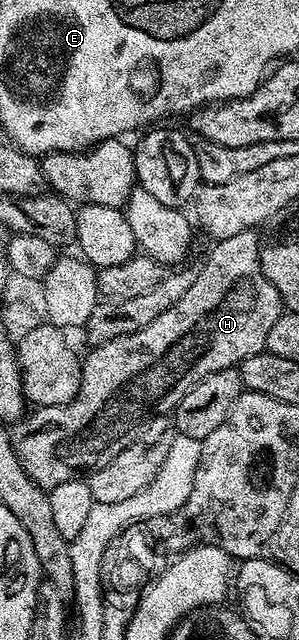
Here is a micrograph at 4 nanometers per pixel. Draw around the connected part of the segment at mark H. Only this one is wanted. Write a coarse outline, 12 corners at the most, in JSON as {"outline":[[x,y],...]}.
{"outline":[[256,229],[84,355],[61,422],[16,443],[49,491],[137,418],[265,350],[283,303]]}

